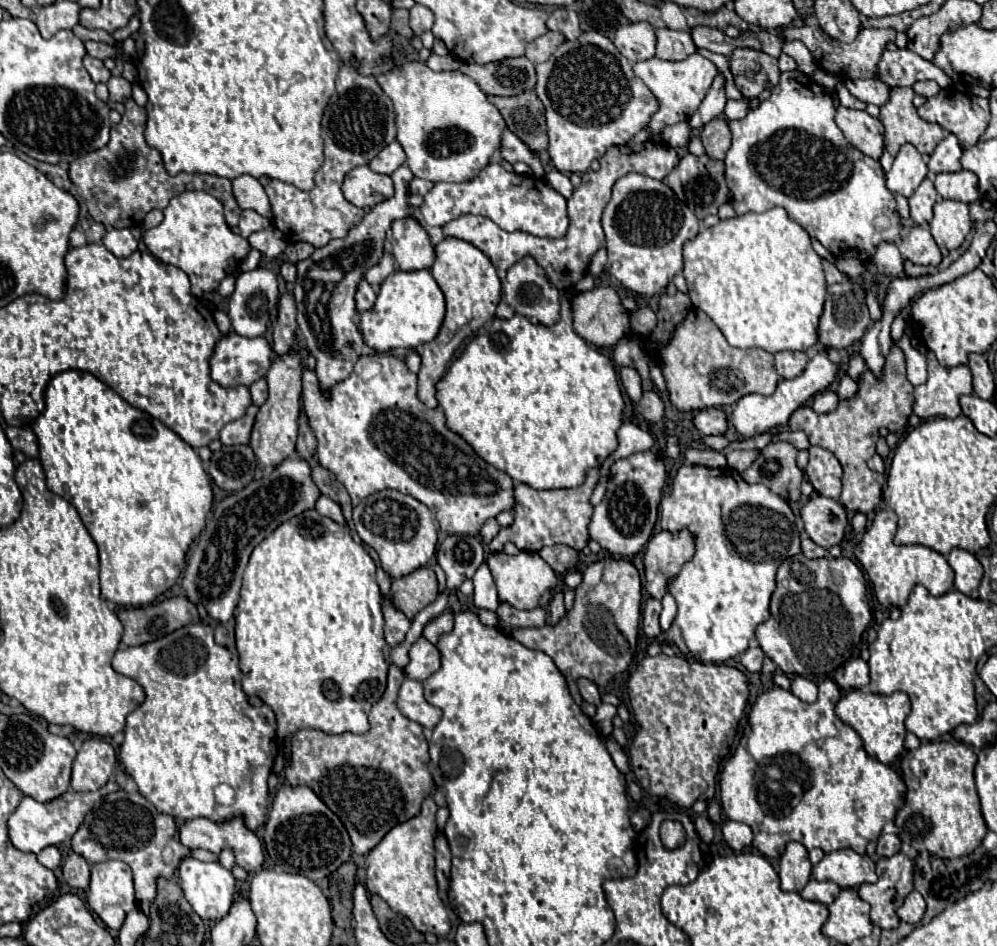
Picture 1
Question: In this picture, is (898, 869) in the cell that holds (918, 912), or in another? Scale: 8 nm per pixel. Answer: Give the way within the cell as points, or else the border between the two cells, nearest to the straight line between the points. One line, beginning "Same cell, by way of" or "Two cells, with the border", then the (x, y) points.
Two cells, with the border (901, 922), (900, 918), (898, 917), (898, 914), (896, 913), (896, 909), (903, 905), (904, 899), (914, 889)

